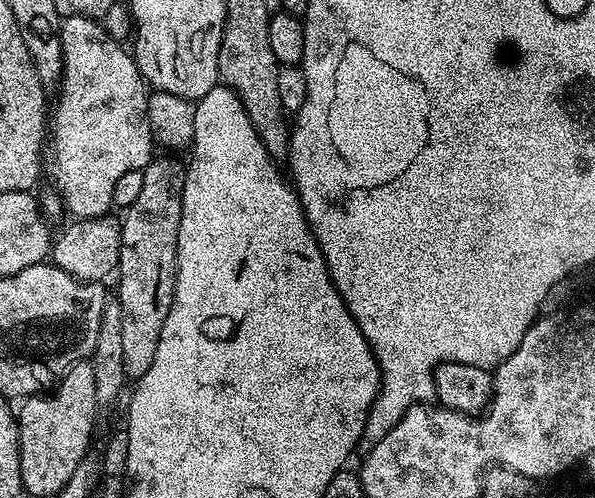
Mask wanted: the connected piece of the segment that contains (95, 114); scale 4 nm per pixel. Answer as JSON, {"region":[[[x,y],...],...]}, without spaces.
{"region":[[[66,16],[61,22],[61,46],[63,48],[63,70],[59,81],[61,93],[57,96],[57,105],[51,108],[51,139],[47,144],[47,152],[53,155],[53,180],[56,191],[59,193],[61,202],[66,213],[70,212],[70,217],[90,220],[93,216],[104,216],[114,207],[113,191],[115,182],[123,174],[127,174],[136,168],[144,169],[149,165],[150,160],[155,156],[155,143],[153,140],[151,126],[148,124],[148,100],[147,83],[141,76],[140,70],[128,51],[125,52],[120,43],[114,40],[105,32],[105,29],[94,17],[91,16]]]}

